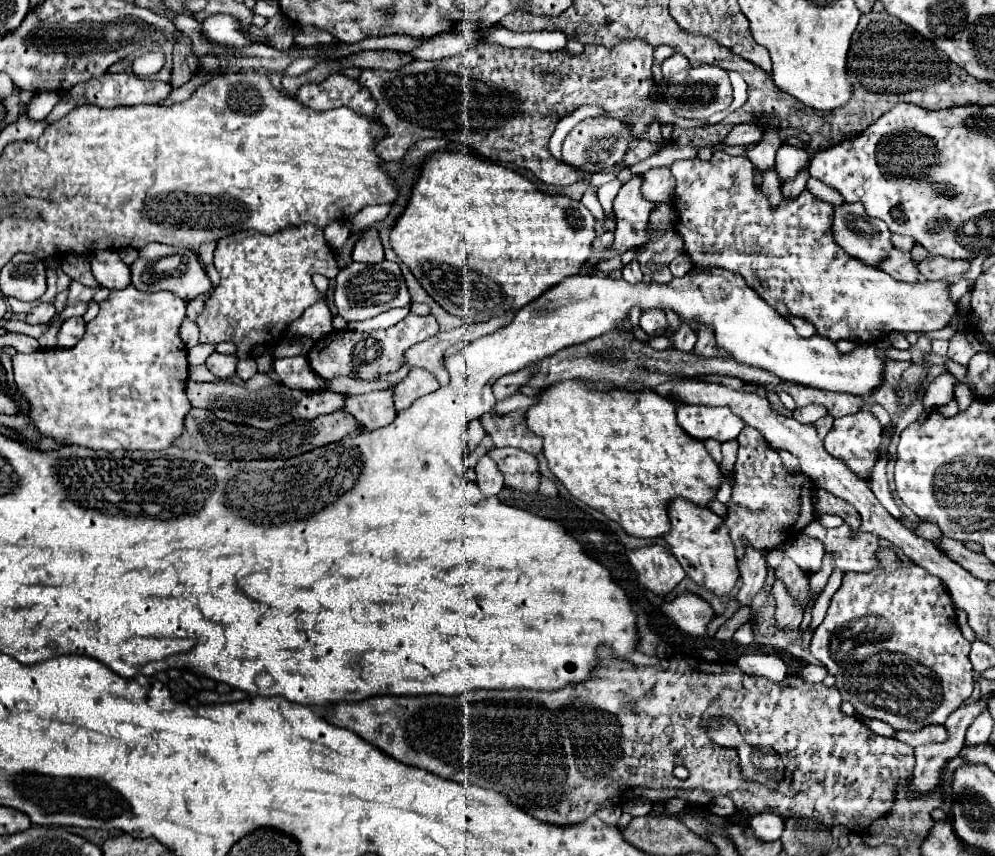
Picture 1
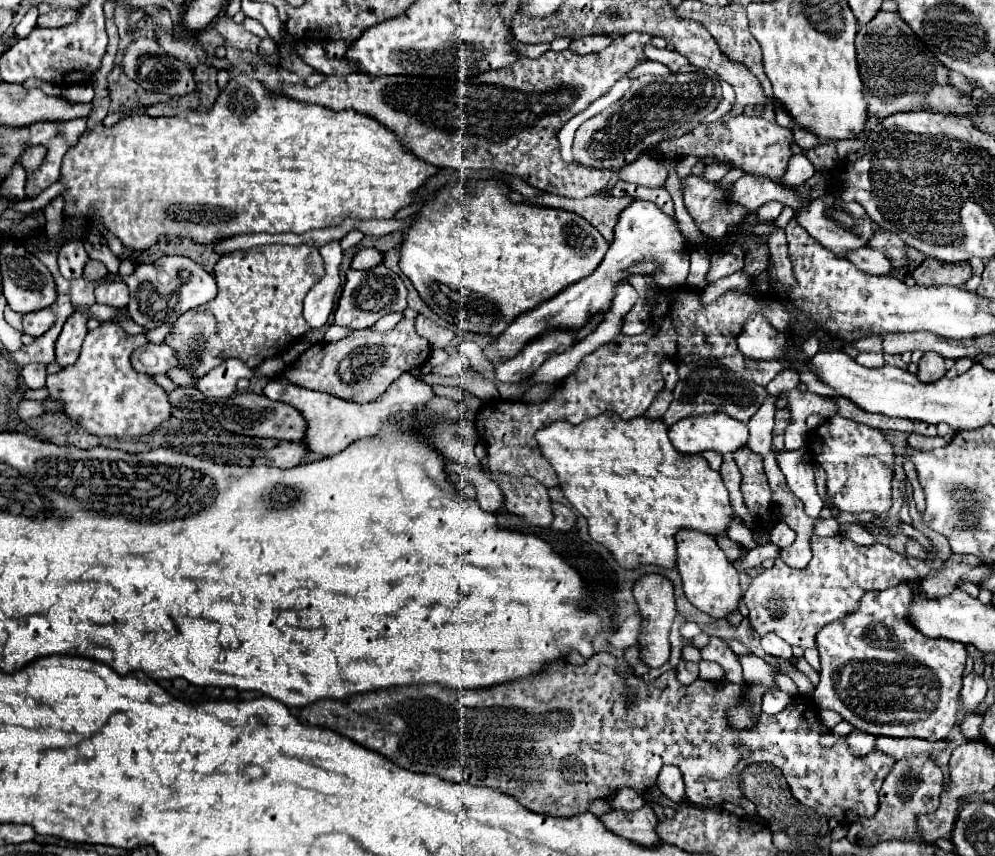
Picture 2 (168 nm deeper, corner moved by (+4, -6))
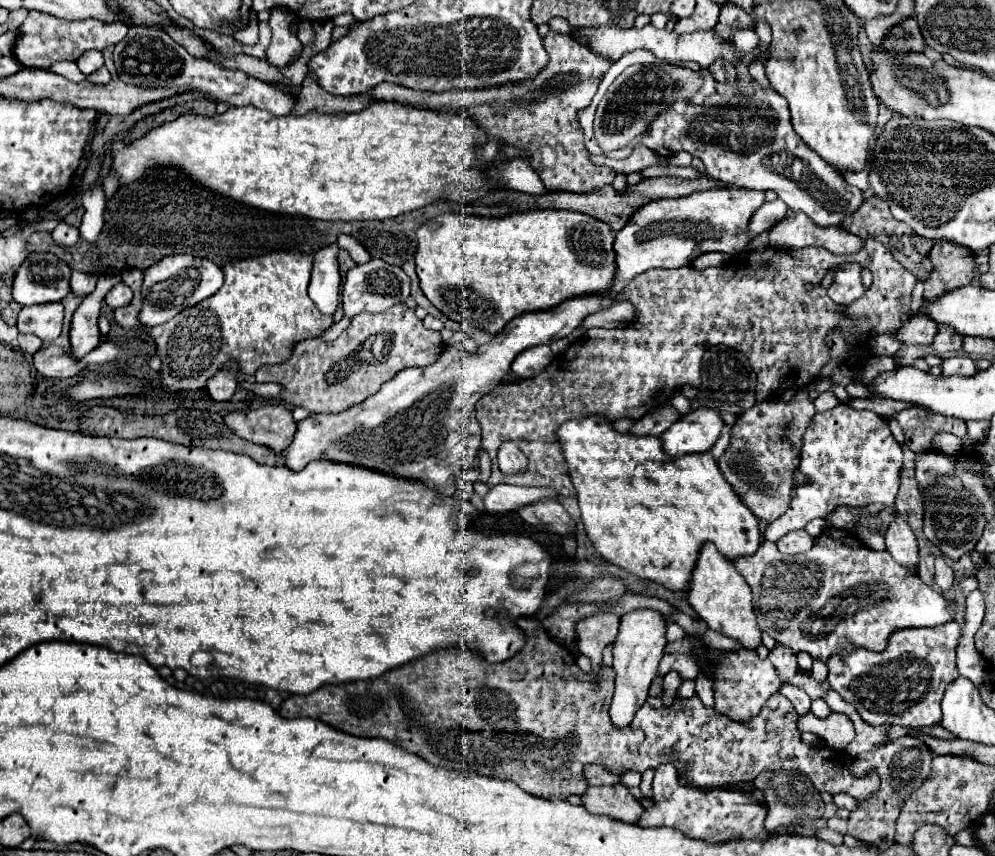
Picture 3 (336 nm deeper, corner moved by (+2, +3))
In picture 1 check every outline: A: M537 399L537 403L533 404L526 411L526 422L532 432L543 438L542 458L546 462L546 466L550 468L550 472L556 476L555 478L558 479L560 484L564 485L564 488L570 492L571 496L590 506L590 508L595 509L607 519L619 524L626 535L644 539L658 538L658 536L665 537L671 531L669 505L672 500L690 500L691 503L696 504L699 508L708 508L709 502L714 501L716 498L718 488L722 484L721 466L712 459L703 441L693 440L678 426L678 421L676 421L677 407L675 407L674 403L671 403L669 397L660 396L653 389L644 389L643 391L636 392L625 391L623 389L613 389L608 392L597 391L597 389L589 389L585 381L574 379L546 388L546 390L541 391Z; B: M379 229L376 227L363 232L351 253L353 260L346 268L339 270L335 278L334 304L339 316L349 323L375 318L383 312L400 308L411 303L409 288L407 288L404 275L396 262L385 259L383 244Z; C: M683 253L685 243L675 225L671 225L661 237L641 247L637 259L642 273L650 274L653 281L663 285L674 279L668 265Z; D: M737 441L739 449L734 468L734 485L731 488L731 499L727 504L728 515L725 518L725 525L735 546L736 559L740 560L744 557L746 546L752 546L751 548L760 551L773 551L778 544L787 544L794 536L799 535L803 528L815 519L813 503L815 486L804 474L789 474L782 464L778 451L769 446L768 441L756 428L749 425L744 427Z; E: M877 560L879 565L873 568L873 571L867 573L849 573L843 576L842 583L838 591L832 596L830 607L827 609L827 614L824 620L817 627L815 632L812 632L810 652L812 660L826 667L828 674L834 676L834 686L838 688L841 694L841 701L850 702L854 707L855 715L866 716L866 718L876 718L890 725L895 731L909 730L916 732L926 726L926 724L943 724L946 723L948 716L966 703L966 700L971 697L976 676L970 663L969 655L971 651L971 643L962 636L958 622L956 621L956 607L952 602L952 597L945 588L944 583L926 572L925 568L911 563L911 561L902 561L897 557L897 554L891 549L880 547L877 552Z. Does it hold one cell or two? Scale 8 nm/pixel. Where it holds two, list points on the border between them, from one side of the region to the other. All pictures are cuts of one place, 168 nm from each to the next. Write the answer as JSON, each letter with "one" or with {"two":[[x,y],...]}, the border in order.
{"A":"one","B":{"two":[[384,259],[378,263],[353,261]]},"C":"one","D":"one","E":"one"}

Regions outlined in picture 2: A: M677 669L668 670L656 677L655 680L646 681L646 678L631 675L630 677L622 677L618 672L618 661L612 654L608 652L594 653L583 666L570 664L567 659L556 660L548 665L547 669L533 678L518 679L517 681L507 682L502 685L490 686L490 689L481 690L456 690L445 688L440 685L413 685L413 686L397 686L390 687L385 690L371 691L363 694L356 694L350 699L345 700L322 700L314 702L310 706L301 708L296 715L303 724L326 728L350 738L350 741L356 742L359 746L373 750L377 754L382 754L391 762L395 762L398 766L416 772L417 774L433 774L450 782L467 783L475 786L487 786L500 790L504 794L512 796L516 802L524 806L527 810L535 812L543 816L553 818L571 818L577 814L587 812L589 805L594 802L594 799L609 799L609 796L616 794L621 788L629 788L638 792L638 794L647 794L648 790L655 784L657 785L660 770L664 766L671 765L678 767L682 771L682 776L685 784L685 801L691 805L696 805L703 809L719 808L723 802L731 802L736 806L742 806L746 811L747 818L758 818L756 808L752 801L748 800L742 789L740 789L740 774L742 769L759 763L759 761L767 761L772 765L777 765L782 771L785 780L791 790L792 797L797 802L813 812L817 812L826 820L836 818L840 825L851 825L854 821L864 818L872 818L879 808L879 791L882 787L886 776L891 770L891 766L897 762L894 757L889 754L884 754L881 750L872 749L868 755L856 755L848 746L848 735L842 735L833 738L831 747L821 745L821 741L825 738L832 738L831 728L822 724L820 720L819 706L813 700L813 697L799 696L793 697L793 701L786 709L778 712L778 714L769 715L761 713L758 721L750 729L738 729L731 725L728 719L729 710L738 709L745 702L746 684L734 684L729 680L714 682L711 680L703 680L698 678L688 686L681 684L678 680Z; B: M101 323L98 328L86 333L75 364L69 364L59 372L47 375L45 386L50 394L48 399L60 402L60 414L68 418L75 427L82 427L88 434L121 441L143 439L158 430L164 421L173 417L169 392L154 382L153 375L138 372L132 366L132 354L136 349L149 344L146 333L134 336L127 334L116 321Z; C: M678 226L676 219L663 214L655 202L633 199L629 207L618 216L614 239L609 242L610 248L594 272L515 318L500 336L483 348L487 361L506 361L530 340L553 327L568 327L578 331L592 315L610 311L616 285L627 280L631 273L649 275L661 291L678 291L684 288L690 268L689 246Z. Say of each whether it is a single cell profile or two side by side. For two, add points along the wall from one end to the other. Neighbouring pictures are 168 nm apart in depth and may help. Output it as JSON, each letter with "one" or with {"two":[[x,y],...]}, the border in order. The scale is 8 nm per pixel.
{"A":"one","B":"one","C":"one"}

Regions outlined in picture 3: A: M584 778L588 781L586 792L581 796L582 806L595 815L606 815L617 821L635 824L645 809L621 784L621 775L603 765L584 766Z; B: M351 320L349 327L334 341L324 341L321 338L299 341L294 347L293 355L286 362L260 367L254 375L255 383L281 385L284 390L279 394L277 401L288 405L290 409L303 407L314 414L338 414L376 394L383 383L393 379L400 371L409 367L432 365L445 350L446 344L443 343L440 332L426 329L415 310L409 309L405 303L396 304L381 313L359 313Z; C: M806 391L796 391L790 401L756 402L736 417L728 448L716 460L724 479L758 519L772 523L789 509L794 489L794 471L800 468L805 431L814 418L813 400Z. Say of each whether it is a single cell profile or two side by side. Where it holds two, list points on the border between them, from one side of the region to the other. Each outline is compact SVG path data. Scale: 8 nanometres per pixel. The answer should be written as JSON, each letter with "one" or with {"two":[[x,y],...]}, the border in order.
{"A":{"two":[[619,783],[609,785],[589,784]]},"B":"one","C":"one"}

